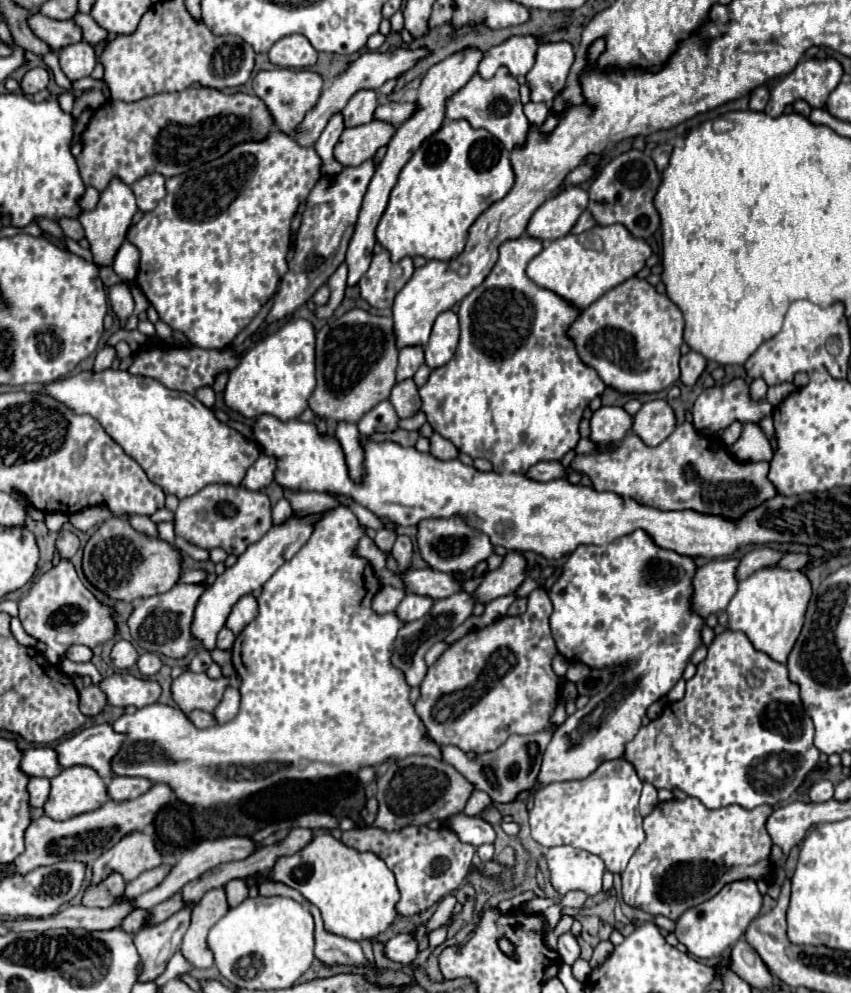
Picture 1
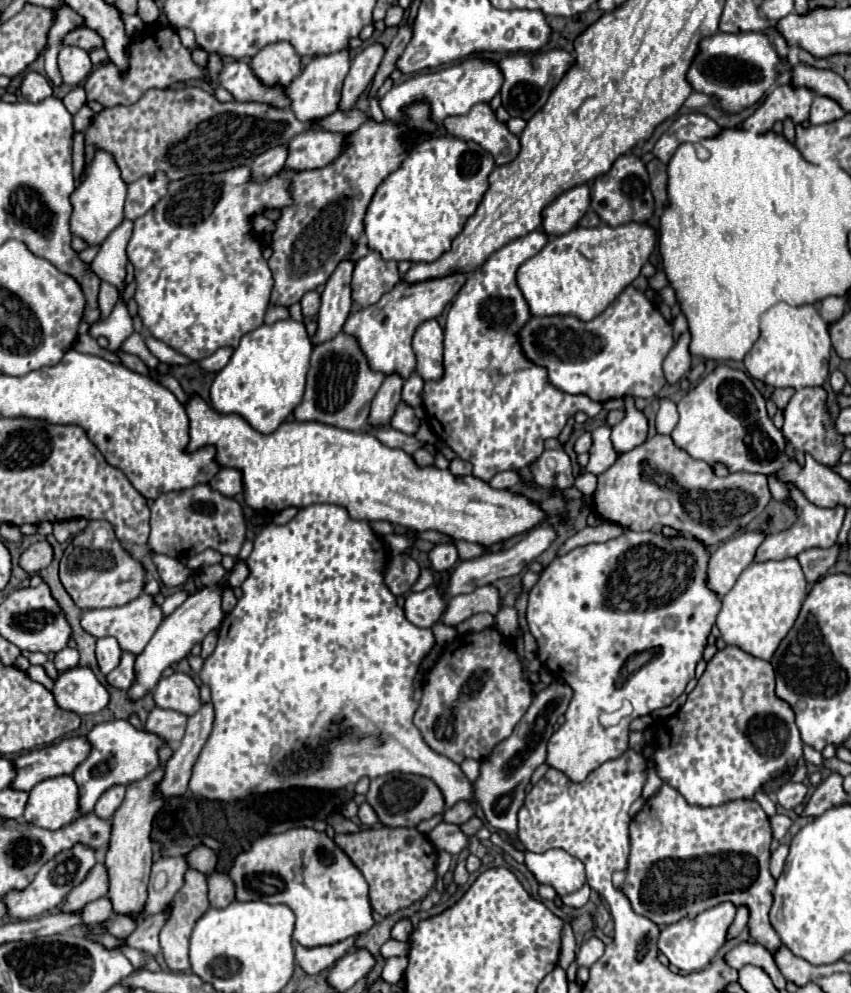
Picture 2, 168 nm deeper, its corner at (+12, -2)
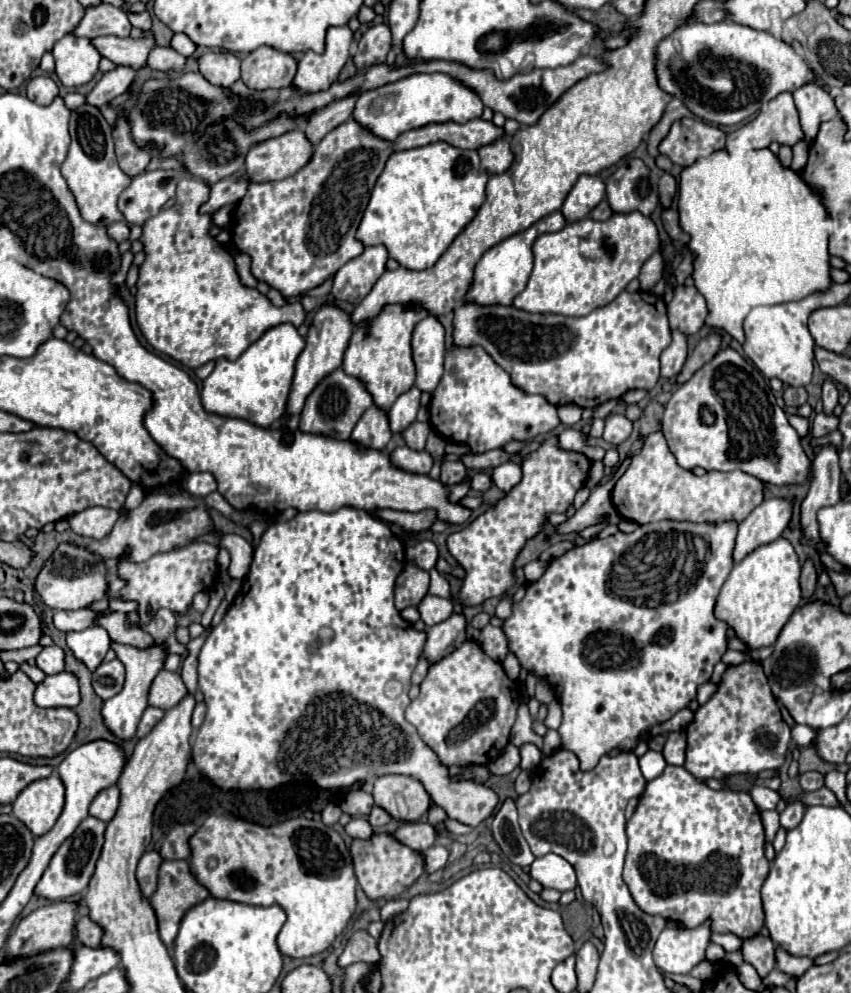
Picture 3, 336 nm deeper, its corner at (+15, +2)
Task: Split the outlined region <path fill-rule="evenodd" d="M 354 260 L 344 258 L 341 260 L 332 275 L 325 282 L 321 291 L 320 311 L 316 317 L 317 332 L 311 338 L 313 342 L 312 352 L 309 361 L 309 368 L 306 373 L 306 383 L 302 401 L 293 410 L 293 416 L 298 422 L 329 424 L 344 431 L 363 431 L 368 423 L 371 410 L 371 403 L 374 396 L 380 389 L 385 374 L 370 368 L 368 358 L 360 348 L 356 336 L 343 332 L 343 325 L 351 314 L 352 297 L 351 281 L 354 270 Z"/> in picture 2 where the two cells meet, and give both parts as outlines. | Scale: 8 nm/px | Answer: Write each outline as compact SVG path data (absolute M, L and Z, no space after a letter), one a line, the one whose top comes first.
M344 258L325 282L325 287L320 292L320 311L316 317L318 330L311 338L313 345L330 340L338 332L343 331L343 325L351 314L353 303L351 281L354 265L354 260Z
M338 332L330 340L313 345L303 398L293 410L293 416L298 422L329 424L344 431L363 431L368 423L372 399L384 377L383 372L370 368L356 336Z

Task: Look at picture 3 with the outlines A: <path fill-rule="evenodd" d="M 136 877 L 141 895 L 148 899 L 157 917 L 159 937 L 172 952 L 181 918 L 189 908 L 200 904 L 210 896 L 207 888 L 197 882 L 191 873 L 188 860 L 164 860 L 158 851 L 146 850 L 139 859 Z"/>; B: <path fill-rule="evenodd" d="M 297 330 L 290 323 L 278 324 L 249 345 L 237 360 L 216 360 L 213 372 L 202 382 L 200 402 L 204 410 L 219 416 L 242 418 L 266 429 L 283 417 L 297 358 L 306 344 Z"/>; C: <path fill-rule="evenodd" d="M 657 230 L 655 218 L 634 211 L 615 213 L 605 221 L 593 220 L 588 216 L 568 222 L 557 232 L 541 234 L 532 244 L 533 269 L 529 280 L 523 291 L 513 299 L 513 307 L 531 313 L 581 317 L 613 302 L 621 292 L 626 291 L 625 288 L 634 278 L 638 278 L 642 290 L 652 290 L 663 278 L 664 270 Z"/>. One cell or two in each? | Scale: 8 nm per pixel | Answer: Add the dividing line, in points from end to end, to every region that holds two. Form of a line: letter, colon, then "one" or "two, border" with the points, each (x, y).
A: two, border (163, 860), (157, 868), (156, 887), (148, 899)
B: one
C: two, border (658, 251), (654, 252), (642, 264), (638, 277)

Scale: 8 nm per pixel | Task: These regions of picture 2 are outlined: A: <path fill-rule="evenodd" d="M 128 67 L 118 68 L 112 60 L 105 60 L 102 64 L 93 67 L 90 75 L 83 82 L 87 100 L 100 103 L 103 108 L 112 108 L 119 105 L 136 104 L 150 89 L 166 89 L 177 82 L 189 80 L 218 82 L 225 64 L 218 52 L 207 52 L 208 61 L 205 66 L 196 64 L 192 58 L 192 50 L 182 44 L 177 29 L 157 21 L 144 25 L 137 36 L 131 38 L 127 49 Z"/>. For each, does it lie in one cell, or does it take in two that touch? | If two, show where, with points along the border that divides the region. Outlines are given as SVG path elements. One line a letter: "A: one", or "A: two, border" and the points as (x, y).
A: one

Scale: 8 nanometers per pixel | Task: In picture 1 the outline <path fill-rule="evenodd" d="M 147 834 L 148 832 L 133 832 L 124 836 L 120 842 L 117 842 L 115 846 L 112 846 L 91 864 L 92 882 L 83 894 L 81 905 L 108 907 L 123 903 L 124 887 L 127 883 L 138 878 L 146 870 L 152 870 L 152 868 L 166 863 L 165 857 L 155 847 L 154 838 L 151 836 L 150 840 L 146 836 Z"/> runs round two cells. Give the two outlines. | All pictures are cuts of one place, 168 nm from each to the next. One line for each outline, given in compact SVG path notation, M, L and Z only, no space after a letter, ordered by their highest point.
M133 832L132 834L128 834L128 836L124 836L120 842L117 842L115 846L112 846L110 850L100 855L100 857L91 864L91 884L100 884L103 880L109 878L109 875L115 873L120 874L126 883L130 883L131 880L138 878L138 876L146 870L152 870L152 868L164 865L164 863L166 863L165 857L157 850L157 847L155 847L154 838L151 836L150 840L150 838L146 836L147 834L148 832Z
M120 874L109 875L100 884L90 884L83 894L81 905L89 907L108 907L123 903L126 882Z

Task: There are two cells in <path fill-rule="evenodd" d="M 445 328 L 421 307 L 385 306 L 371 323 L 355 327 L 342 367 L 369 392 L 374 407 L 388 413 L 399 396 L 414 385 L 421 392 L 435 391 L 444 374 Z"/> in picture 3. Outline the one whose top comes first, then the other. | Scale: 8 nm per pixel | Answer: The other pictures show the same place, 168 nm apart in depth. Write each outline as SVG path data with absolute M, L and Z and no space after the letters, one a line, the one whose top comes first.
M385 306L371 323L355 327L350 338L343 357L343 371L366 388L374 407L383 414L388 413L395 400L414 385L416 366L412 358L412 333L415 325L426 316L430 315L421 307Z
M426 316L412 333L412 358L416 366L414 386L421 392L435 391L444 374L445 328L435 316Z

